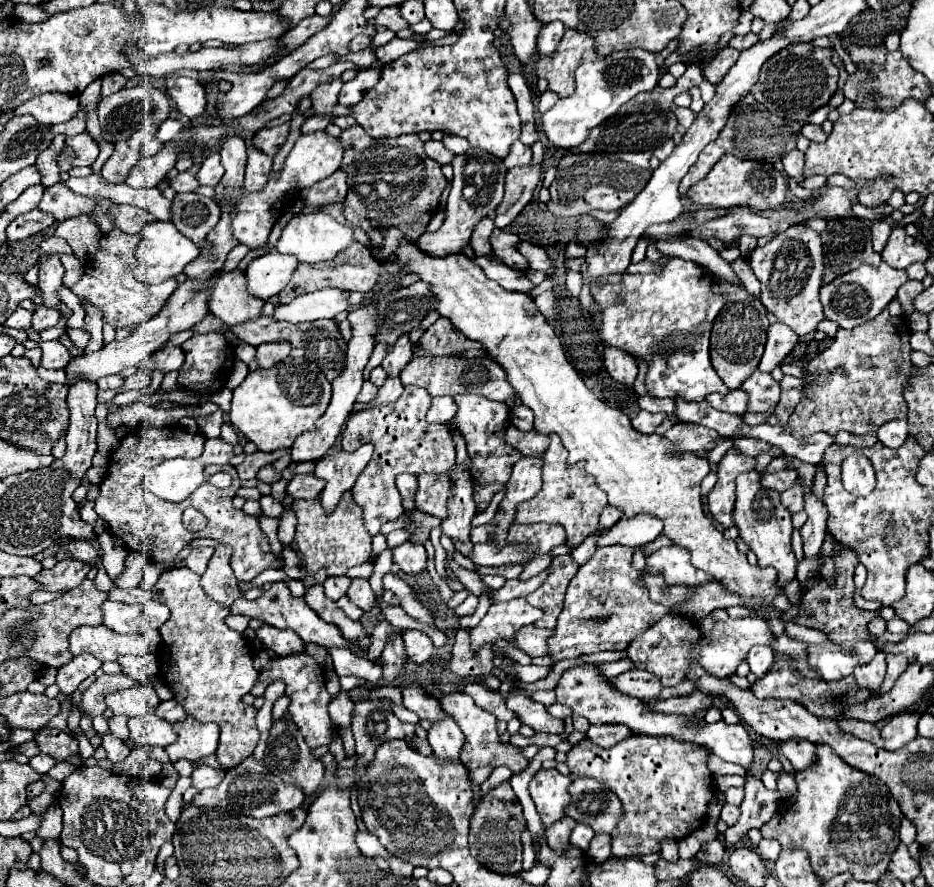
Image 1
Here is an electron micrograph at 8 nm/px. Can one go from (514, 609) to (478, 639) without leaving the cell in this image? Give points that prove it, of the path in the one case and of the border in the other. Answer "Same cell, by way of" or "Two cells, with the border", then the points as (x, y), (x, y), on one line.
Same cell, by way of (495, 621)

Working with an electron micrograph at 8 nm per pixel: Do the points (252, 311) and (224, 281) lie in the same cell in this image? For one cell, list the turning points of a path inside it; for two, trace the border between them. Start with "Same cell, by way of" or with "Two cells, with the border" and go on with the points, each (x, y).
Same cell, by way of (236, 299)

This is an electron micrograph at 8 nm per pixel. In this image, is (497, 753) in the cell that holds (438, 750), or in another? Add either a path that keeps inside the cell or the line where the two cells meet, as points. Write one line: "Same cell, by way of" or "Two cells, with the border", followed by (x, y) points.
Two cells, with the border (445, 714), (449, 713), (455, 719), (465, 737), (459, 760)

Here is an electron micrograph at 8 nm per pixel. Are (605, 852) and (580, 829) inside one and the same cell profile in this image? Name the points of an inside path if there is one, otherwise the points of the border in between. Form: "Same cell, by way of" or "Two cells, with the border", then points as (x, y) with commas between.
Two cells, with the border (586, 853), (589, 849), (591, 840), (594, 838), (594, 835), (596, 833)

